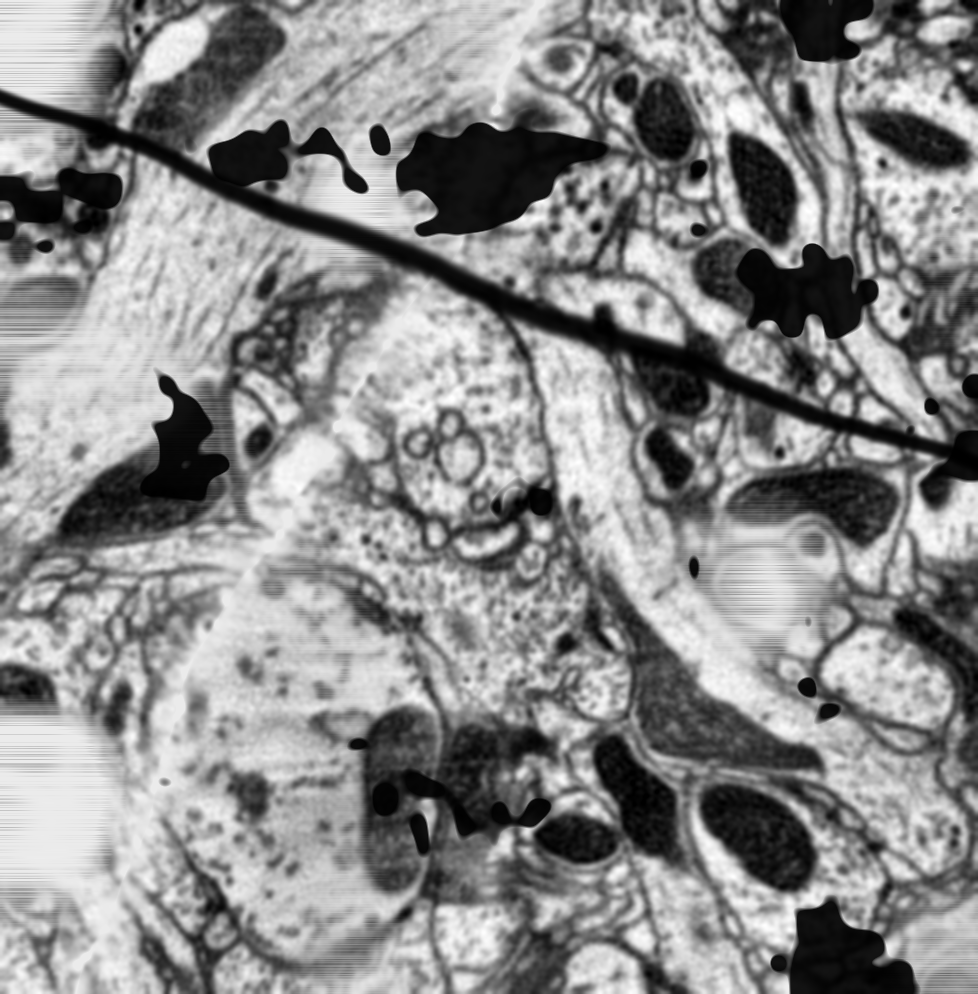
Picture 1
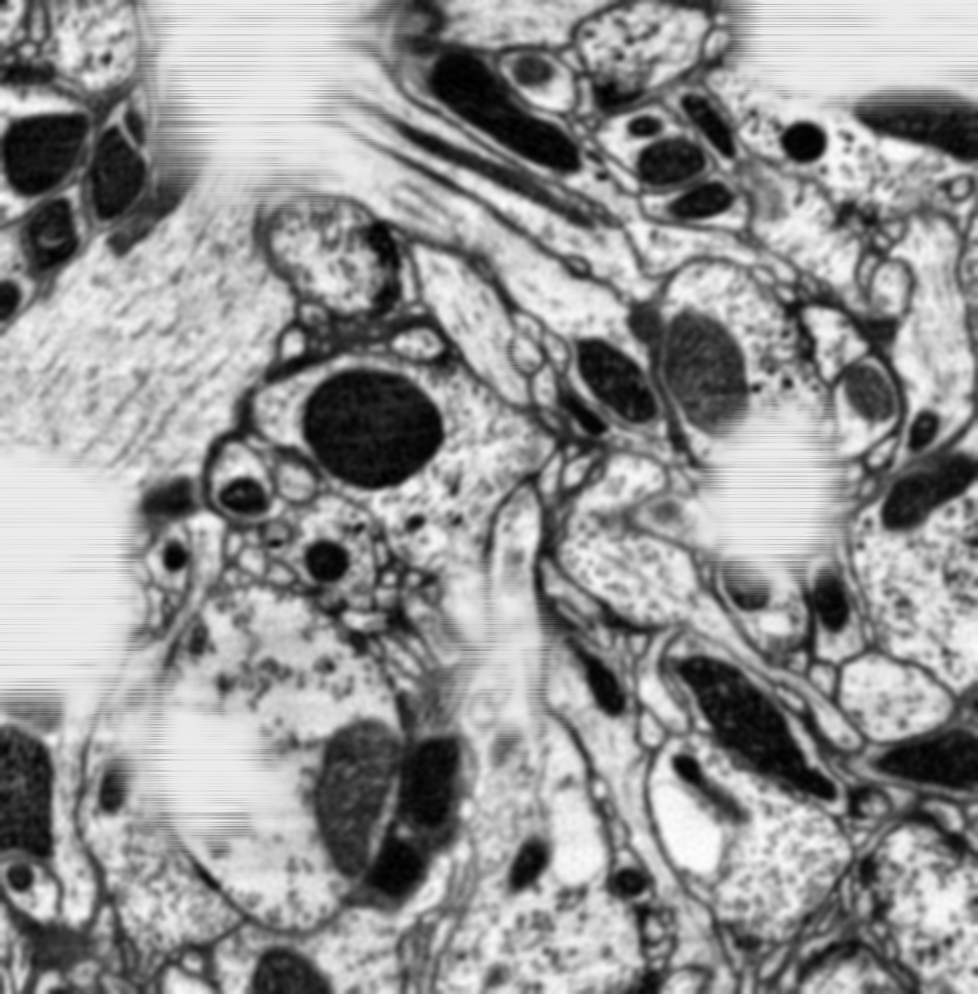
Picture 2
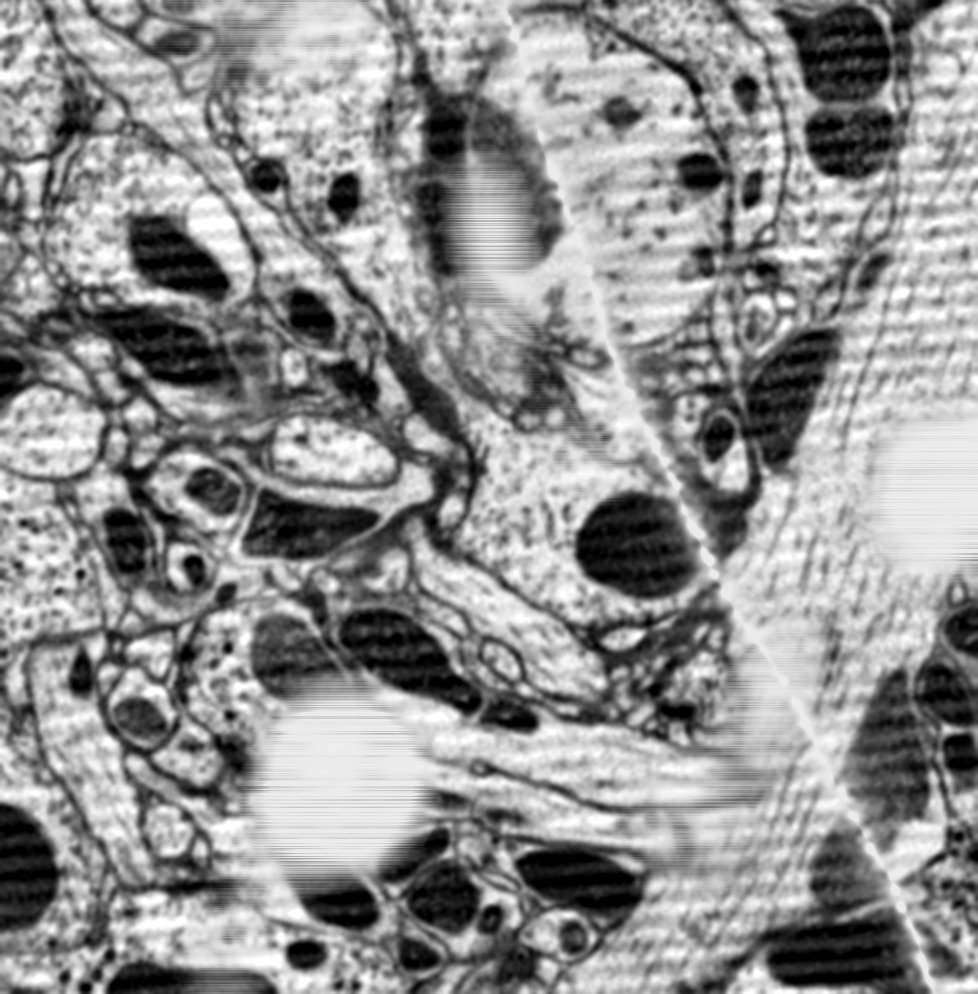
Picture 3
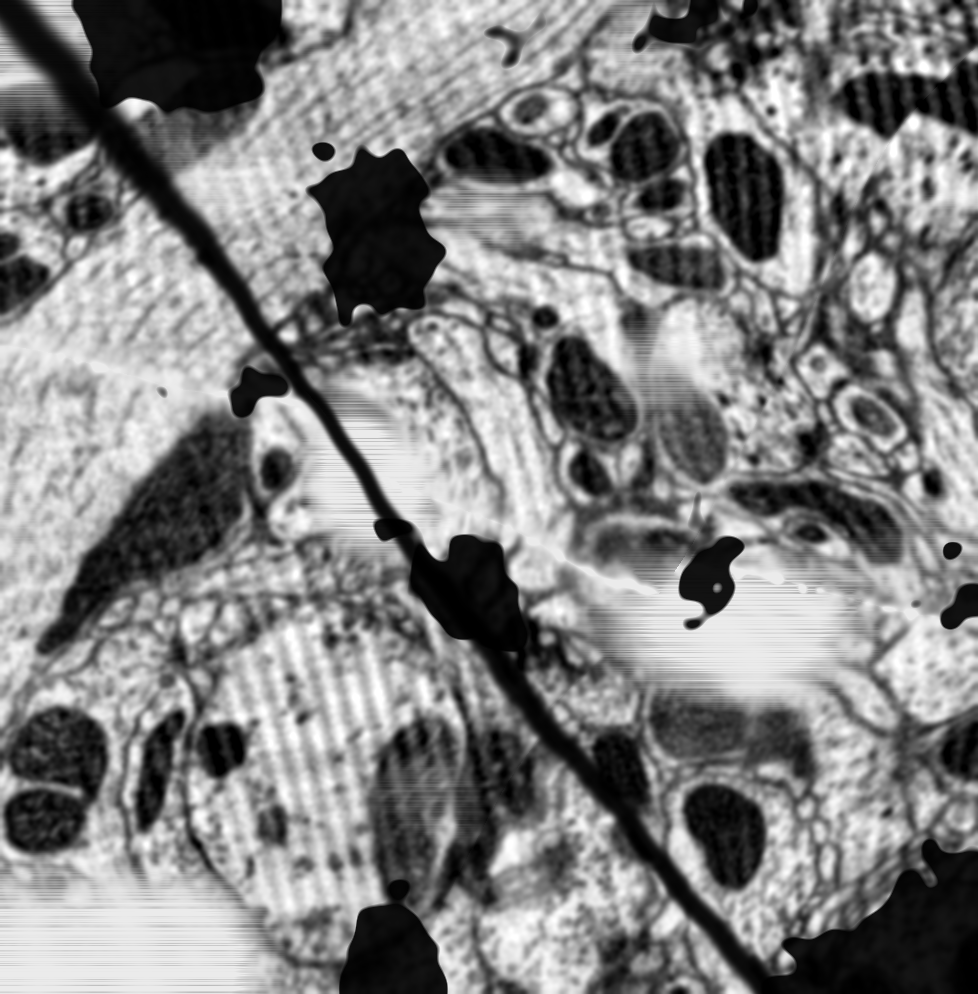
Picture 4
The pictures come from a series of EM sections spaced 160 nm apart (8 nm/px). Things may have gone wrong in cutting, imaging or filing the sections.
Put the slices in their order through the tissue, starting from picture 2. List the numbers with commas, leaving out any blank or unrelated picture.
2, 3, 4, 1

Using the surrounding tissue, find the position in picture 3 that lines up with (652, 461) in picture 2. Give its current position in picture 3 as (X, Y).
(340, 580)

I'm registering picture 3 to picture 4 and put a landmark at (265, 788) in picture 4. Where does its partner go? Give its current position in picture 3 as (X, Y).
(636, 146)

